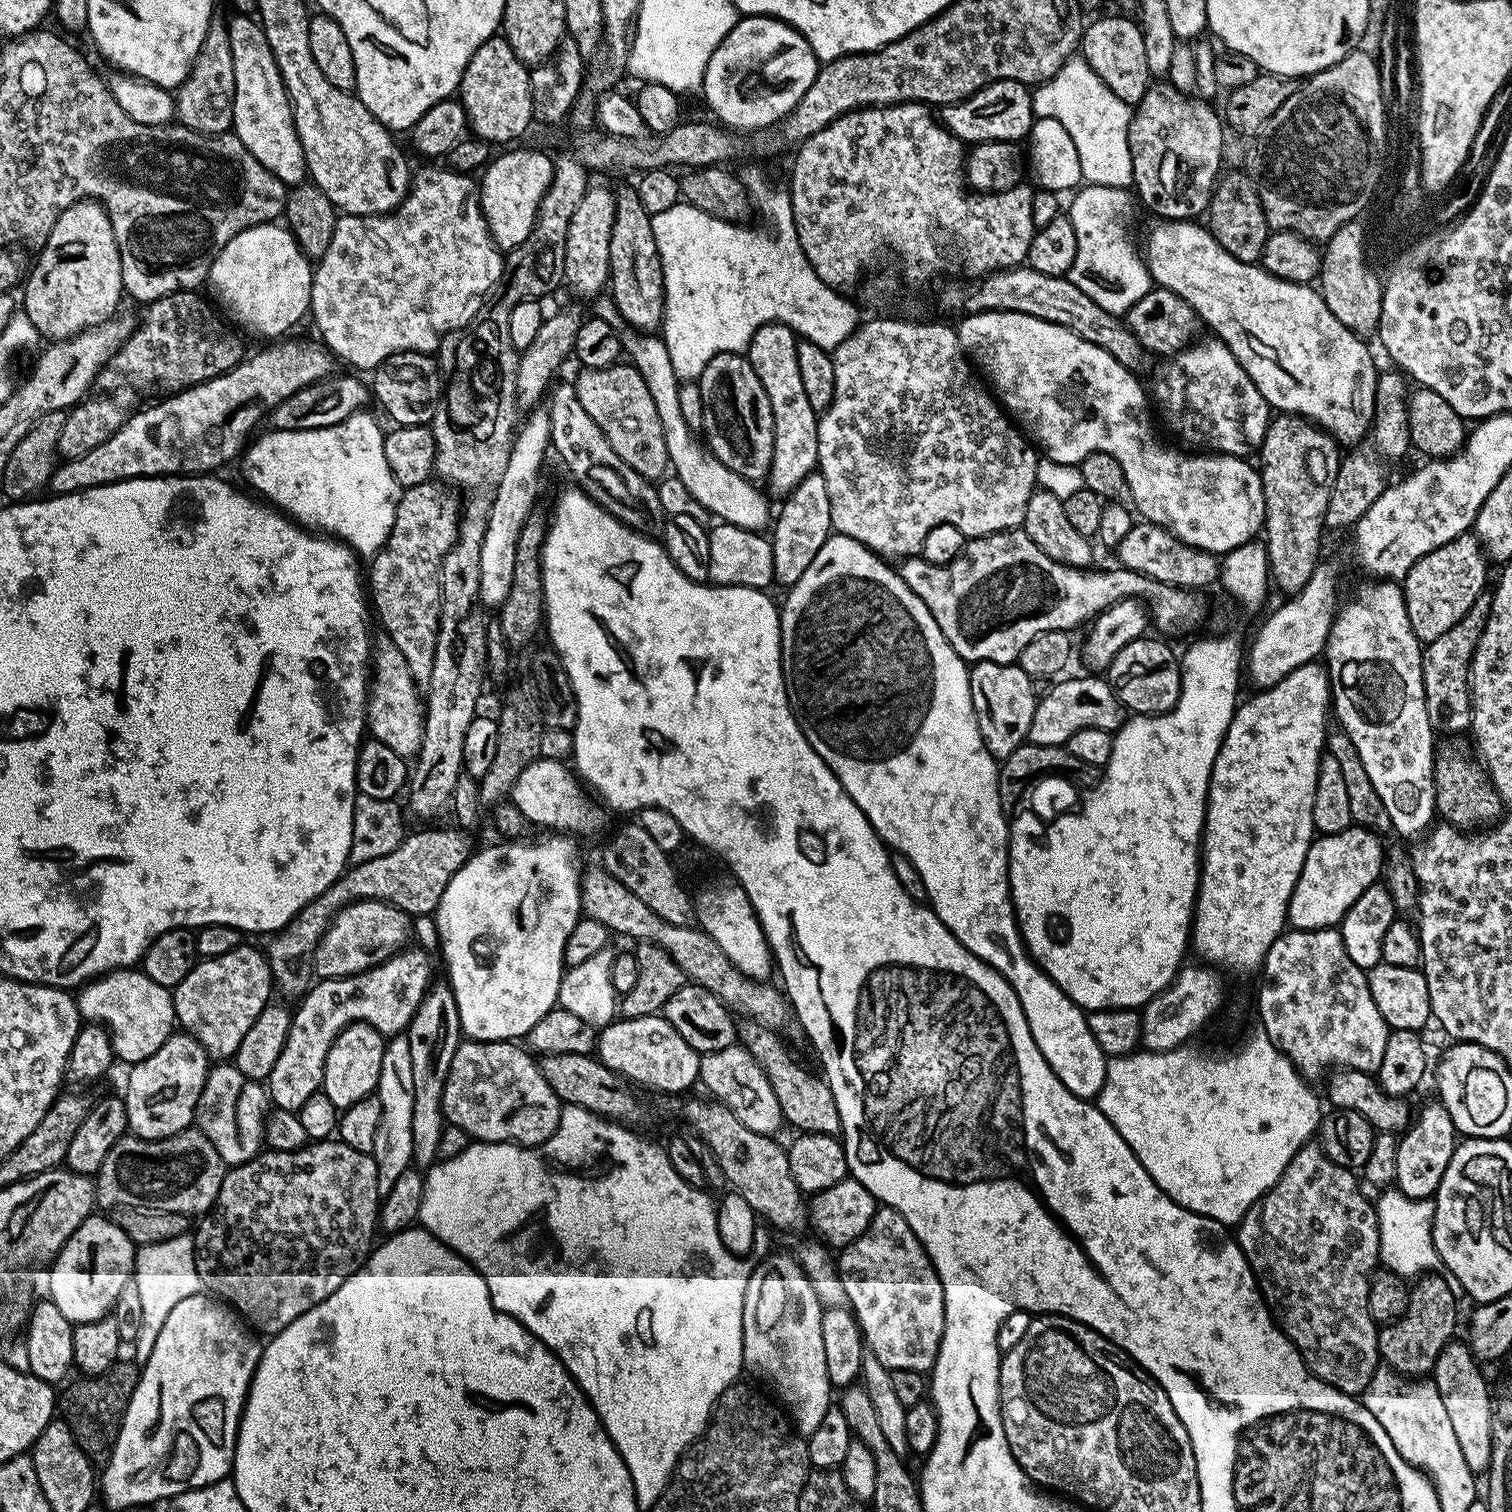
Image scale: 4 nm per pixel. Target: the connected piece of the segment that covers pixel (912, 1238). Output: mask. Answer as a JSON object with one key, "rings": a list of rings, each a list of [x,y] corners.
{"rings":[[[877,1207],[866,1234],[839,1253],[838,1271],[848,1304],[860,1324],[860,1331],[864,1333],[864,1343],[871,1356],[878,1358],[878,1362],[890,1370],[927,1373],[936,1361],[938,1346],[942,1342],[944,1295],[932,1260],[918,1242],[914,1230],[910,1230],[906,1218],[902,1218],[902,1214],[893,1208]]]}

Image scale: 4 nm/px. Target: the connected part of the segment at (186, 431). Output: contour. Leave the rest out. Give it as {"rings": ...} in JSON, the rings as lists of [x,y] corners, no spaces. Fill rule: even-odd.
{"rings":[[[292,338],[269,343],[272,344],[269,348],[253,356],[251,353],[229,372],[181,392],[165,395],[159,401],[158,476],[215,473],[220,470],[216,468],[232,459],[235,461],[245,451],[263,416],[265,419],[281,402],[290,398],[290,394],[333,375],[334,357],[323,343],[315,339],[288,339]]]}

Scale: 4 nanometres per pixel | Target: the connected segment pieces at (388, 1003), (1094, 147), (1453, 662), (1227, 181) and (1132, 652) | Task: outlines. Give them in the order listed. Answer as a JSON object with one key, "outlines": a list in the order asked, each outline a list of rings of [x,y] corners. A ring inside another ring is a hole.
{"outlines":[[[[416,946],[365,972],[313,983],[299,1001],[300,1009],[293,1011],[286,1046],[282,1046],[282,1054],[278,1054],[278,1062],[274,1062],[274,1070],[268,1075],[266,1092],[271,1103],[287,1112],[299,1113],[306,1098],[321,1091],[326,1054],[347,1024],[369,1024],[386,1038],[401,1035],[434,983],[428,958],[429,953]]],[[[1083,58],[1067,60],[1046,83],[1032,92],[1032,111],[1037,117],[1054,118],[1066,126],[1066,134],[1074,138],[1078,158],[1082,162],[1082,174],[1088,184],[1120,187],[1127,189],[1132,181],[1132,163],[1128,145],[1128,127],[1132,121],[1133,109]]],[[[1491,595],[1479,596],[1461,618],[1442,638],[1427,641],[1423,649],[1422,682],[1426,694],[1426,714],[1437,733],[1464,734],[1472,727],[1472,694],[1468,687],[1468,669],[1472,667],[1472,655],[1478,646],[1478,638],[1492,604]]],[[[1225,171],[1219,177],[1218,183],[1212,189],[1206,211],[1206,227],[1212,237],[1220,243],[1222,250],[1226,250],[1234,258],[1247,264],[1259,261],[1270,229],[1266,222],[1266,214],[1262,210],[1262,202],[1258,198],[1256,184],[1247,171]]],[[[1141,638],[1122,646],[1106,669],[1106,679],[1116,691],[1116,697],[1129,713],[1160,716],[1168,712],[1180,697],[1180,656],[1160,640]]]]}

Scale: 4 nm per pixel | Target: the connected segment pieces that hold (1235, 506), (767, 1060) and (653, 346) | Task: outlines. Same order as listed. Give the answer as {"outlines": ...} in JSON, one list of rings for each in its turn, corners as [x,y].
{"outlines":[[[[991,311],[973,312],[965,317],[961,324],[955,325],[961,348],[982,373],[997,401],[1009,413],[1016,412],[1015,419],[1023,425],[1027,435],[1034,440],[1036,436],[1035,443],[1048,451],[1045,452],[1047,459],[1079,465],[1089,452],[1105,452],[1118,458],[1126,474],[1127,495],[1132,495],[1136,503],[1135,511],[1140,511],[1147,523],[1170,530],[1170,534],[1195,548],[1227,554],[1247,540],[1261,535],[1264,527],[1264,491],[1259,471],[1255,467],[1252,469],[1249,461],[1239,456],[1179,452],[1163,444],[1155,436],[1156,428],[1148,413],[1150,400],[1146,388],[1136,381],[1137,373],[1133,369],[1122,366],[1122,362],[1114,359],[1109,352],[1094,346],[1094,342],[1086,342],[1086,338],[1074,334],[1069,328],[1034,318],[1030,314]]],[[[745,1019],[738,1028],[739,1043],[762,1066],[766,1078],[770,1078],[770,1086],[774,1086],[774,1094],[778,1098],[778,1106],[782,1106],[784,1123],[790,1129],[796,1128],[797,1133],[826,1134],[836,1136],[840,1132],[840,1115],[838,1102],[834,1102],[834,1094],[830,1090],[823,1075],[807,1072],[799,1068],[783,1042],[781,1033],[774,1028]]],[[[601,294],[593,297],[591,304],[591,315],[610,323],[612,328],[619,331],[621,349],[627,357],[630,356],[628,358],[632,366],[642,374],[647,389],[650,390],[650,396],[657,407],[659,422],[662,423],[669,467],[673,474],[675,472],[683,488],[694,501],[716,514],[716,518],[725,523],[742,526],[752,531],[760,532],[767,529],[772,520],[772,509],[770,510],[768,506],[767,495],[760,494],[753,481],[748,481],[741,475],[735,474],[712,452],[707,451],[703,443],[696,440],[697,435],[682,416],[682,406],[678,399],[682,386],[677,375],[674,374],[673,362],[670,361],[670,354],[664,340],[657,335],[639,333],[627,327],[611,295]]]]}

